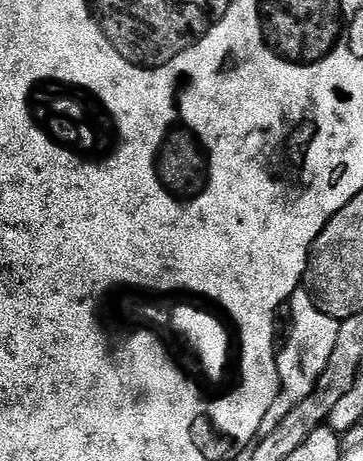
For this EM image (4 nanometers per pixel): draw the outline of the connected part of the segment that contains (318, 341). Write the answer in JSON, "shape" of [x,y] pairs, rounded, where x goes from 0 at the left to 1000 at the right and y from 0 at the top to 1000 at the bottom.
{"shape":[[[821,629],[807,636],[791,659],[791,677],[807,683],[807,714],[796,720],[796,740],[785,746],[785,757],[763,764],[763,800],[774,822],[774,850],[747,872],[747,889],[736,889],[736,907],[725,907],[725,924],[716,933],[719,946],[747,941],[802,889],[835,863],[846,863],[862,850],[868,826],[884,818],[890,803],[901,794],[901,777],[912,777],[912,759],[923,751],[923,725],[928,722],[931,696],[915,694],[901,681],[890,681],[873,668],[873,657],[862,653],[862,638],[848,629]]]}

